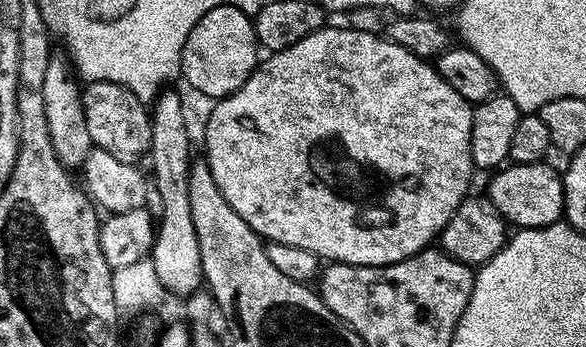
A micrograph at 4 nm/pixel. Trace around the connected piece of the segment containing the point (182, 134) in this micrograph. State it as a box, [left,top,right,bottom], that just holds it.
[147,90,204,298]

